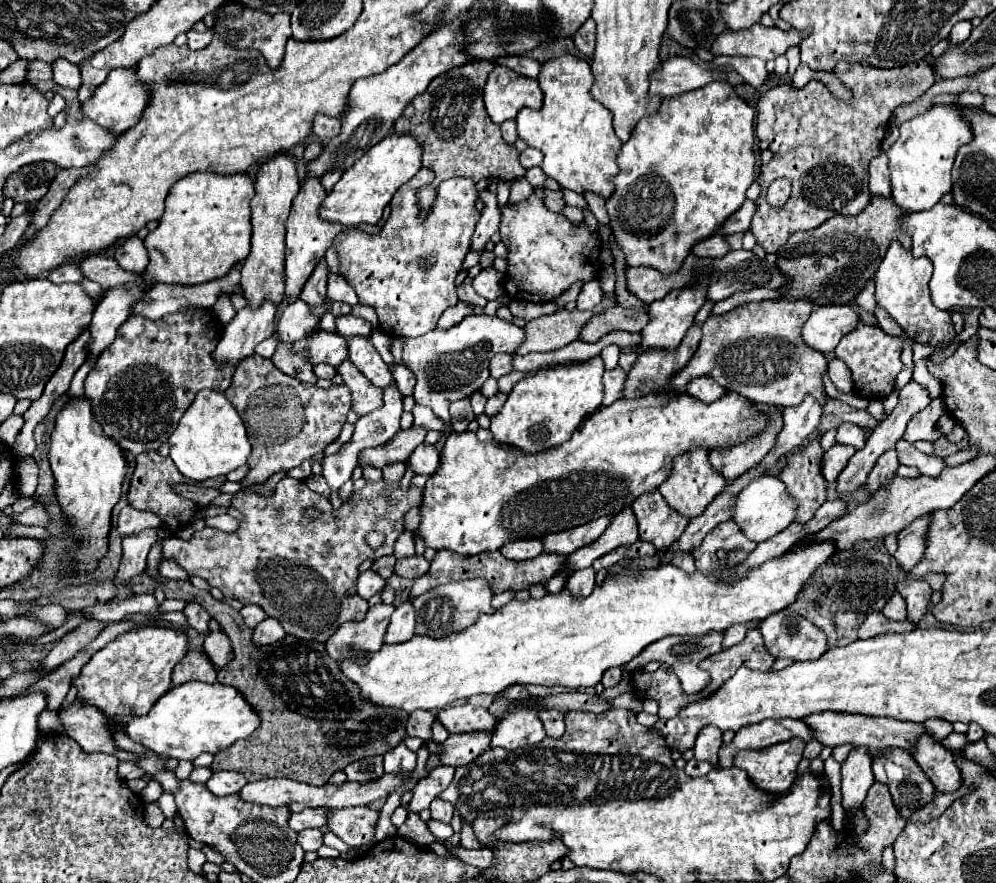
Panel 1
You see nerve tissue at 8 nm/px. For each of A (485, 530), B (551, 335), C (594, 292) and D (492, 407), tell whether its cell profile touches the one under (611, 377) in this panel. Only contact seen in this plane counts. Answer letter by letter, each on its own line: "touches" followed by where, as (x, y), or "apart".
A: touches (612, 402)
B: apart
C: apart
D: apart

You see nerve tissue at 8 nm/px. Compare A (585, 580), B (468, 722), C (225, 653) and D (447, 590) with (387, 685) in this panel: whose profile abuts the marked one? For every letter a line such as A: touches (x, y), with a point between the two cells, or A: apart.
A: touches (578, 598)
B: touches (443, 707)
C: apart
D: touches (454, 632)

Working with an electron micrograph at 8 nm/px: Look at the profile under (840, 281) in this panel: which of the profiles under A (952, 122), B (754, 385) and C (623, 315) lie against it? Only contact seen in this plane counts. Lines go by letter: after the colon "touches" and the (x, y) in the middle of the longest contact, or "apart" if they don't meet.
A: touches (896, 204)
B: touches (798, 299)
C: apart

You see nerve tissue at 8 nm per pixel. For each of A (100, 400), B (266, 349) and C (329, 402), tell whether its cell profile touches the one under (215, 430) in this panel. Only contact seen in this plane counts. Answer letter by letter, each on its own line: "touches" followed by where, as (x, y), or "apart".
A: touches (190, 406)
B: apart
C: touches (243, 424)

